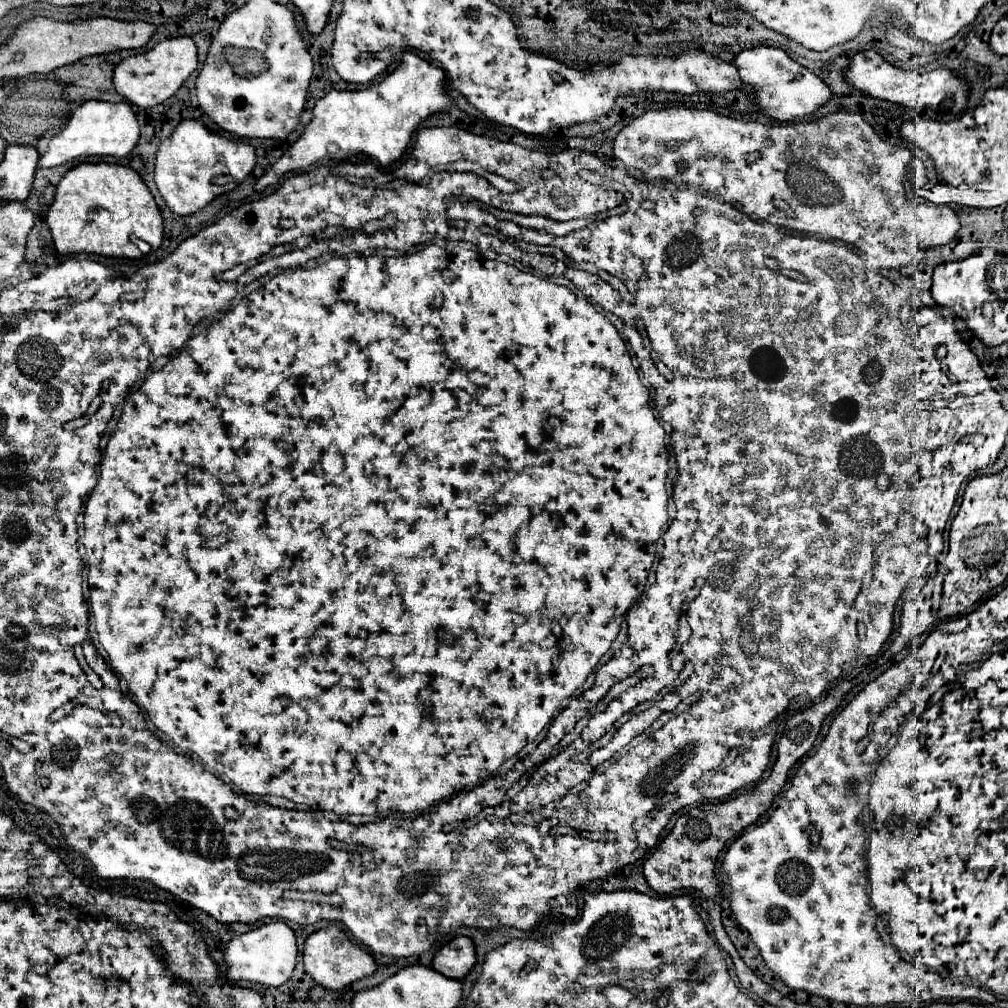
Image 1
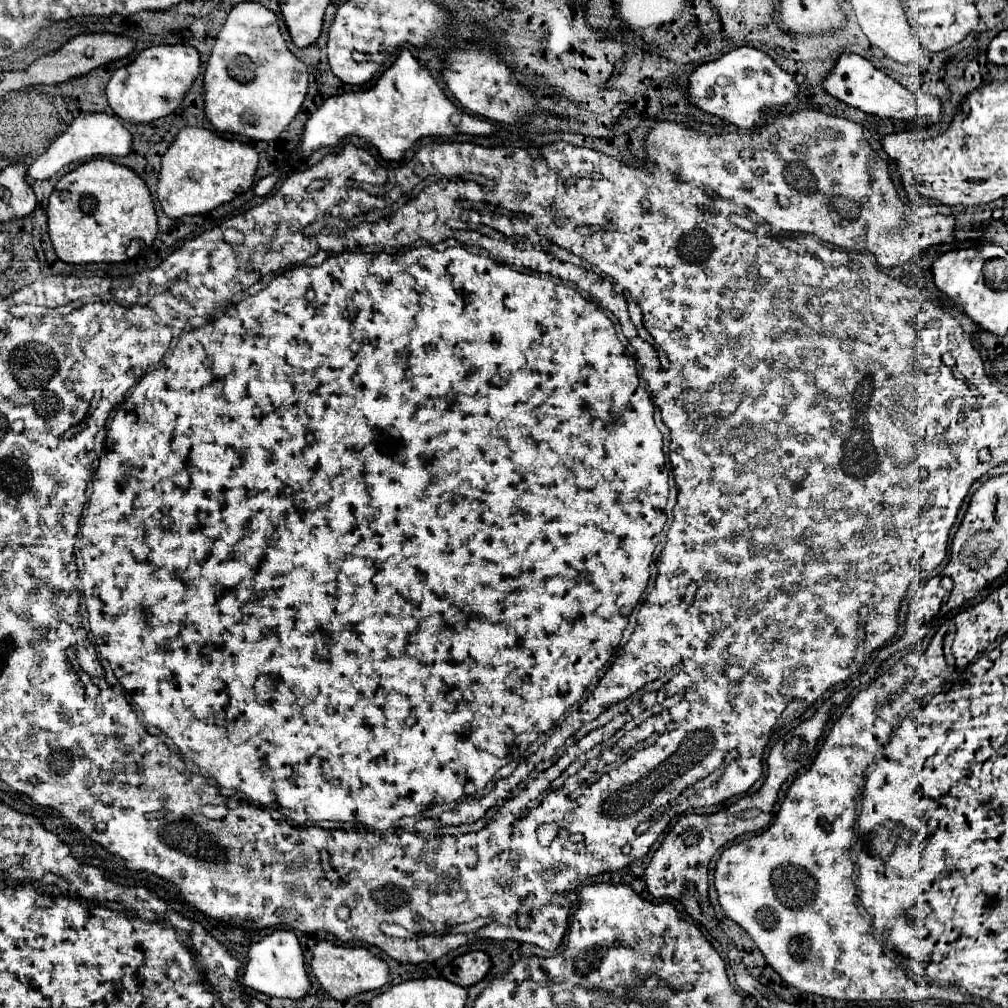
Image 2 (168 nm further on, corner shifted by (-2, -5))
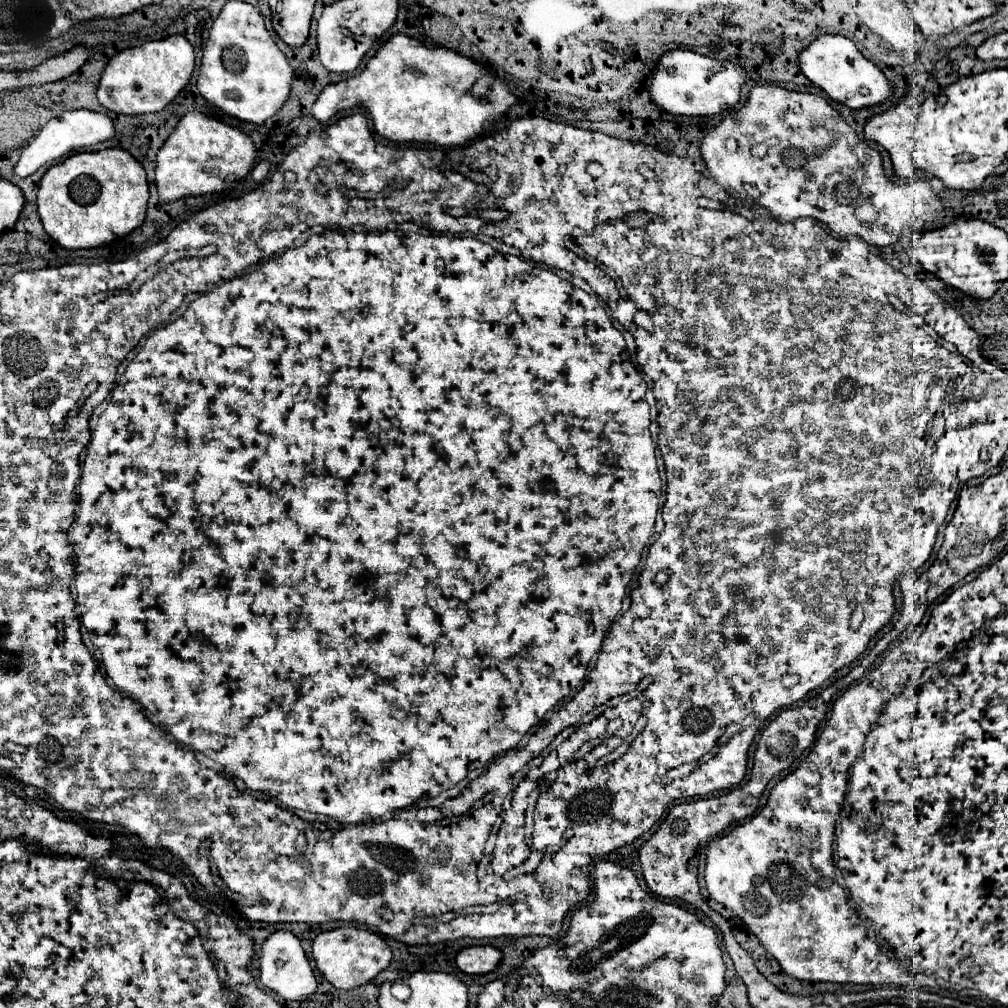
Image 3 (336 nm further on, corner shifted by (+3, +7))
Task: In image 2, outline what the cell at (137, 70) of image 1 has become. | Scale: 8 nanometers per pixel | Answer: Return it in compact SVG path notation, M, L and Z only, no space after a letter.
M161 44L143 50L131 64L113 72L107 82L107 102L115 116L133 124L149 124L169 116L183 102L187 90L199 76L201 62L193 46L187 44Z

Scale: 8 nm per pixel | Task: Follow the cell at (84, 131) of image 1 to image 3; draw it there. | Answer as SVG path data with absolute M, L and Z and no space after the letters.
M72 110L72 112L62 112L60 116L54 116L46 122L46 126L34 136L34 140L22 150L18 164L14 166L14 174L24 178L34 174L38 168L42 168L44 164L52 164L56 160L60 160L66 152L76 150L76 148L84 148L84 146L92 146L104 140L114 138L114 122L108 114L104 112L90 112L90 110Z

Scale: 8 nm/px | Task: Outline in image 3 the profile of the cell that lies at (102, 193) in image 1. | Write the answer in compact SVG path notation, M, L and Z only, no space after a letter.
M122 148L80 152L54 164L38 186L38 214L46 234L66 250L100 248L134 232L146 218L148 180L142 164Z

